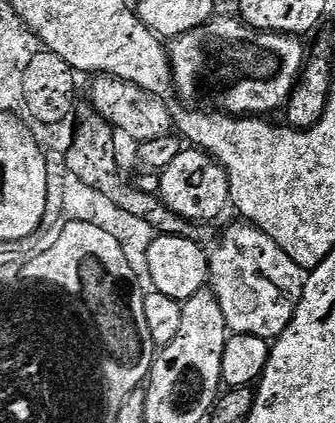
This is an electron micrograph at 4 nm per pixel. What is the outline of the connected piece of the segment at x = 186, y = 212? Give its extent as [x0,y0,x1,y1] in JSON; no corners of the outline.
[157,148,230,224]

